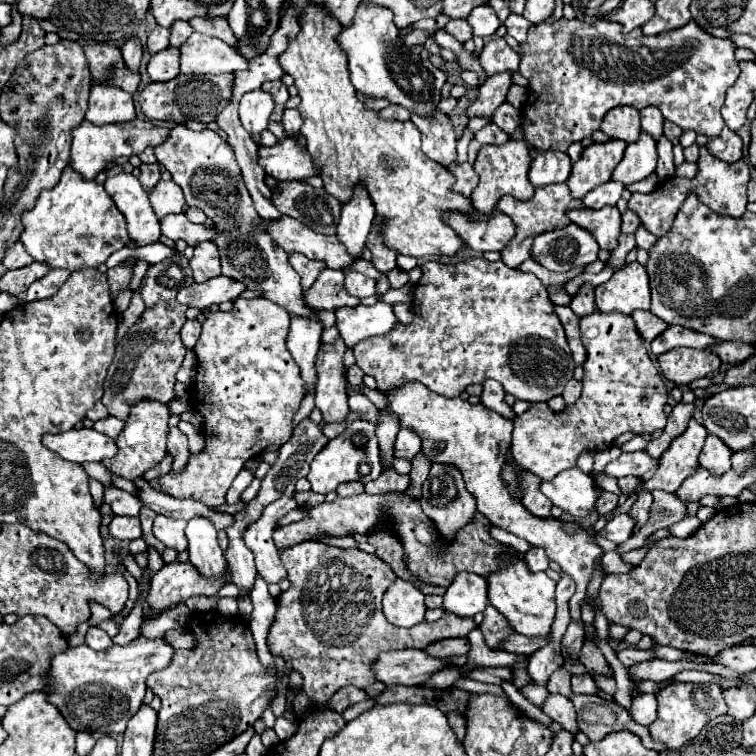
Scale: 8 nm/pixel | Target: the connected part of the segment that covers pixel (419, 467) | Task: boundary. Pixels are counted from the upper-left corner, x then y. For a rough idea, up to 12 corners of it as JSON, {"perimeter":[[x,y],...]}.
{"perimeter":[[422,452],[412,460],[410,486],[403,493],[420,498],[430,464]]}

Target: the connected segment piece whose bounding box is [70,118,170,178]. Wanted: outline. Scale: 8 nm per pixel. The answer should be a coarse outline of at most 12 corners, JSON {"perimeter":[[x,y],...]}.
{"perimeter":[[150,120],[72,130],[70,166],[96,178],[168,138]]}

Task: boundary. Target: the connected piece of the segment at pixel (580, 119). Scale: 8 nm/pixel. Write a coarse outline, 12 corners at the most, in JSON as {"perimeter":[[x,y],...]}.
{"perimeter":[[574,18],[522,44],[534,150],[656,106],[708,138],[740,74],[730,38]]}

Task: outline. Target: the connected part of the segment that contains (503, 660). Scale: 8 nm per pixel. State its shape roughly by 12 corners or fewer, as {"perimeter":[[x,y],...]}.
{"perimeter":[[480,628],[468,634],[468,670],[482,666],[512,666],[528,660],[510,652],[490,650]]}

